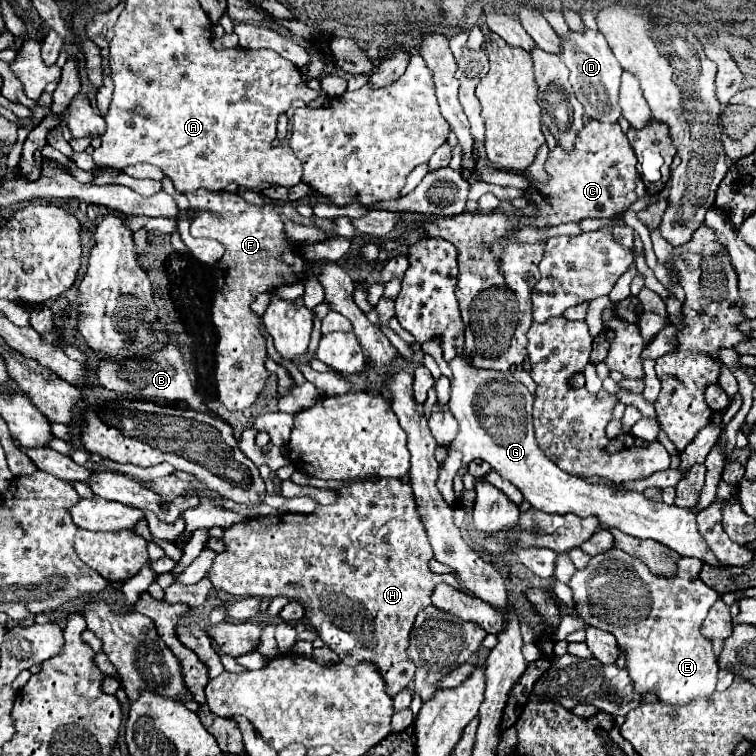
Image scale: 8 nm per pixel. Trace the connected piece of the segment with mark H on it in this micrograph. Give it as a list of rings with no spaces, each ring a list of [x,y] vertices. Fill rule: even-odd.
[[[378,479],[376,483],[374,481],[364,481],[364,483],[352,483],[352,485],[344,485],[344,487],[338,487],[336,489],[338,493],[338,501],[334,505],[318,505],[318,509],[310,515],[276,515],[276,517],[256,517],[256,519],[248,519],[244,523],[236,523],[234,527],[230,527],[228,531],[224,531],[224,545],[226,545],[226,551],[216,555],[210,571],[208,571],[208,577],[214,585],[214,589],[220,589],[220,591],[226,591],[226,593],[232,593],[232,595],[242,595],[242,597],[278,597],[278,595],[284,595],[288,597],[290,601],[300,601],[306,609],[306,619],[310,621],[310,625],[318,631],[320,639],[324,641],[326,647],[330,647],[344,665],[348,667],[354,667],[362,661],[370,661],[372,665],[376,665],[382,673],[382,679],[386,681],[386,693],[390,693],[390,697],[394,697],[398,691],[402,691],[414,677],[414,663],[408,659],[408,635],[410,635],[410,629],[412,629],[412,623],[414,623],[414,617],[418,615],[418,611],[426,609],[430,605],[430,595],[434,591],[434,587],[438,583],[446,583],[458,591],[462,591],[460,587],[460,581],[458,577],[454,575],[434,575],[430,573],[428,569],[428,561],[432,557],[432,549],[430,549],[430,543],[426,539],[426,531],[422,529],[422,523],[420,523],[420,517],[418,517],[418,509],[416,509],[416,503],[414,503],[414,497],[410,493],[410,485],[408,483],[402,483],[400,479]]]

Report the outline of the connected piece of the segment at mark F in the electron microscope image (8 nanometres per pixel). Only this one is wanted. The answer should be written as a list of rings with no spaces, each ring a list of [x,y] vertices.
[[[196,189],[192,193],[186,193],[186,197],[198,211],[196,219],[190,223],[190,235],[216,239],[226,247],[226,253],[216,267],[218,291],[212,303],[212,321],[220,337],[216,347],[216,387],[218,399],[226,409],[242,411],[256,401],[268,379],[268,371],[264,367],[266,345],[258,329],[258,325],[262,325],[262,319],[250,311],[250,303],[256,299],[256,295],[266,293],[270,287],[300,281],[304,271],[310,267],[308,259],[288,243],[280,215],[286,215],[300,225],[318,225],[328,233],[334,231],[334,221],[314,215],[302,217],[292,205],[268,203],[264,207],[256,207],[246,203],[238,193],[212,193],[206,189]]]

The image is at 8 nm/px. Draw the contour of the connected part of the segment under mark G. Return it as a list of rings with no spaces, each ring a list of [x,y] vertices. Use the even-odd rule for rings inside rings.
[[[466,355],[454,357],[448,365],[452,369],[452,393],[448,407],[460,425],[460,433],[450,447],[464,455],[459,475],[467,473],[468,463],[482,459],[490,463],[496,473],[516,485],[534,509],[560,515],[574,513],[578,517],[594,515],[602,527],[614,527],[638,539],[654,539],[676,551],[680,557],[696,557],[706,565],[724,567],[700,537],[696,513],[676,505],[666,505],[664,501],[650,501],[638,491],[594,485],[570,473],[562,473],[562,469],[554,465],[538,447],[532,429],[534,397],[512,377],[512,373],[474,369],[474,365],[470,365],[470,357]]]

